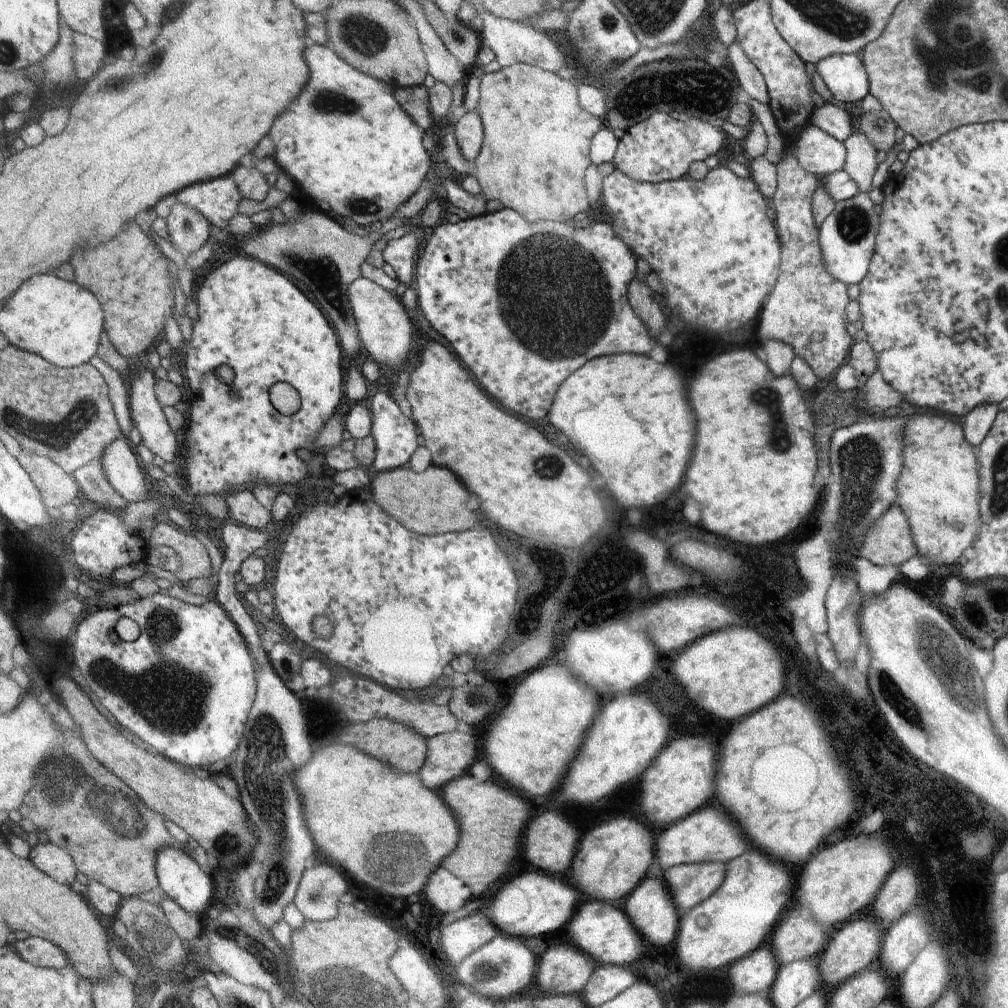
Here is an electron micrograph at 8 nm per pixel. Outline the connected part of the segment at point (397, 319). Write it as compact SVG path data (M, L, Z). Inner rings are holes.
M365 277L356 280L349 292L356 320L359 320L360 336L363 337L363 344L370 358L384 368L392 368L392 370L402 368L412 354L417 326L412 322L412 316L402 299L398 298L398 295L394 296L378 282Z

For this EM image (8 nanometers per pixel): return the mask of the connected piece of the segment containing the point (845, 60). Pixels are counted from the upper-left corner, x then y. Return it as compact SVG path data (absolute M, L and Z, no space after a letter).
M834 55L815 64L816 72L840 102L860 102L869 95L869 82L860 55Z

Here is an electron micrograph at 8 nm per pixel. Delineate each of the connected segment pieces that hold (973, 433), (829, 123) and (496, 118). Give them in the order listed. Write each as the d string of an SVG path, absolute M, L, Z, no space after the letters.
M978 404L972 412L964 416L964 424L961 426L964 438L972 448L977 449L984 442L998 413L998 404Z
M830 102L813 110L810 124L834 136L840 142L844 142L855 129L855 119L844 108L830 104Z
M513 64L500 72L484 75L479 113L484 119L486 136L483 151L474 164L488 201L500 200L532 222L552 220L570 223L580 212L593 214L587 172L593 165L591 152L594 139L608 123L605 118L594 116L584 108L575 80L562 78L556 72L536 65Z

